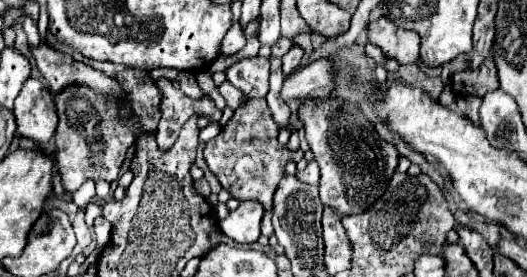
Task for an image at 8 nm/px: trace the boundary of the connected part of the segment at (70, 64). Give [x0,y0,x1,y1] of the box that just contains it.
[30,44,122,100]

